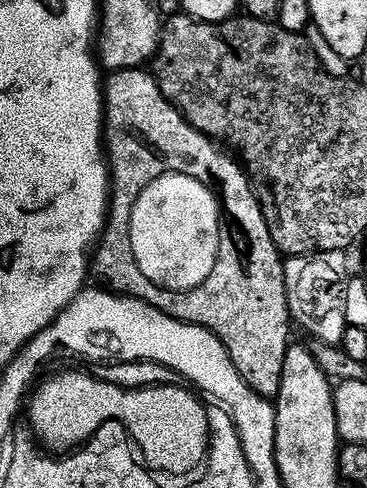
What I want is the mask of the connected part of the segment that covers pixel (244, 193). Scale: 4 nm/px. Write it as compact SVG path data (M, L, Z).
M118 69L109 72L103 86L104 112L106 114L106 160L110 166L110 203L116 210L128 211L136 197L148 184L162 174L171 171L178 175L192 176L199 183L218 194L223 216L226 218L226 235L220 238L217 261L209 277L200 286L184 292L172 292L157 285L139 283L130 289L131 296L148 301L163 313L187 325L201 325L208 329L226 347L238 375L258 396L275 398L278 383L282 383L282 359L286 355L290 338L288 325L288 292L284 286L284 261L276 249L268 230L260 200L246 172L245 166L231 152L225 151L217 142L202 131L198 131L162 95L160 82L155 76L144 77L145 70Z

